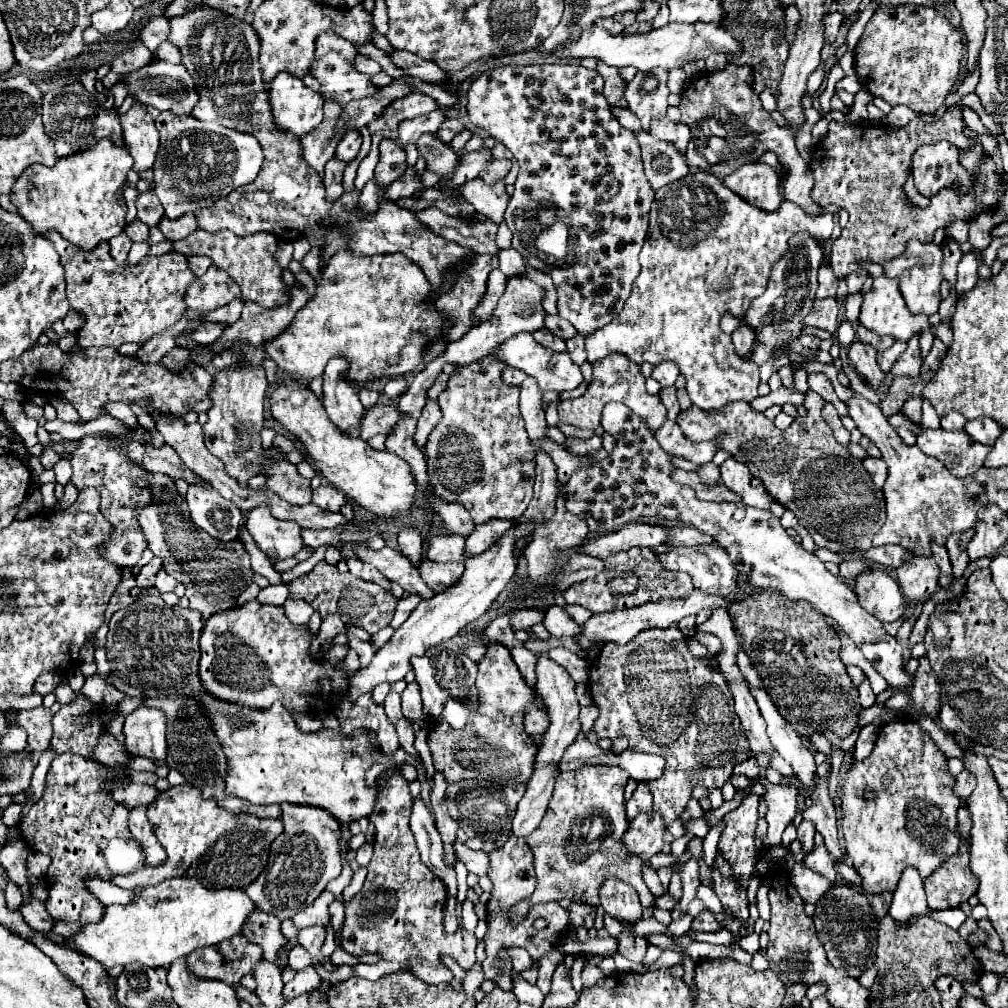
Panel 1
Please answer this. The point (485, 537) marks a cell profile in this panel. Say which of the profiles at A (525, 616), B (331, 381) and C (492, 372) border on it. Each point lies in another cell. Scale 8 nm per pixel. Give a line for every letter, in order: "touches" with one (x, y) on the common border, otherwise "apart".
A: apart
B: apart
C: touches (494, 518)

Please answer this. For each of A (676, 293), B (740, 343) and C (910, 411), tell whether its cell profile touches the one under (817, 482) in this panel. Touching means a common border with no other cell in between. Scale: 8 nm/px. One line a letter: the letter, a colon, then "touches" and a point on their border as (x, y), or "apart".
A: touches (722, 406)
B: apart
C: apart

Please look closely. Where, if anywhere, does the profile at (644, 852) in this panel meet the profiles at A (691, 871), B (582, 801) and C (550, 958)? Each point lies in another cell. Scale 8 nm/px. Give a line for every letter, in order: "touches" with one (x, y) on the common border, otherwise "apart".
A: apart
B: touches (624, 846)
C: apart

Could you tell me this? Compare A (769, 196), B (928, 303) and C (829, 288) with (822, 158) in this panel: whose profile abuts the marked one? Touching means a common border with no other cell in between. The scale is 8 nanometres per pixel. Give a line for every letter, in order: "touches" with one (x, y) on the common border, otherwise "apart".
A: apart
B: touches (905, 247)
C: touches (833, 271)

